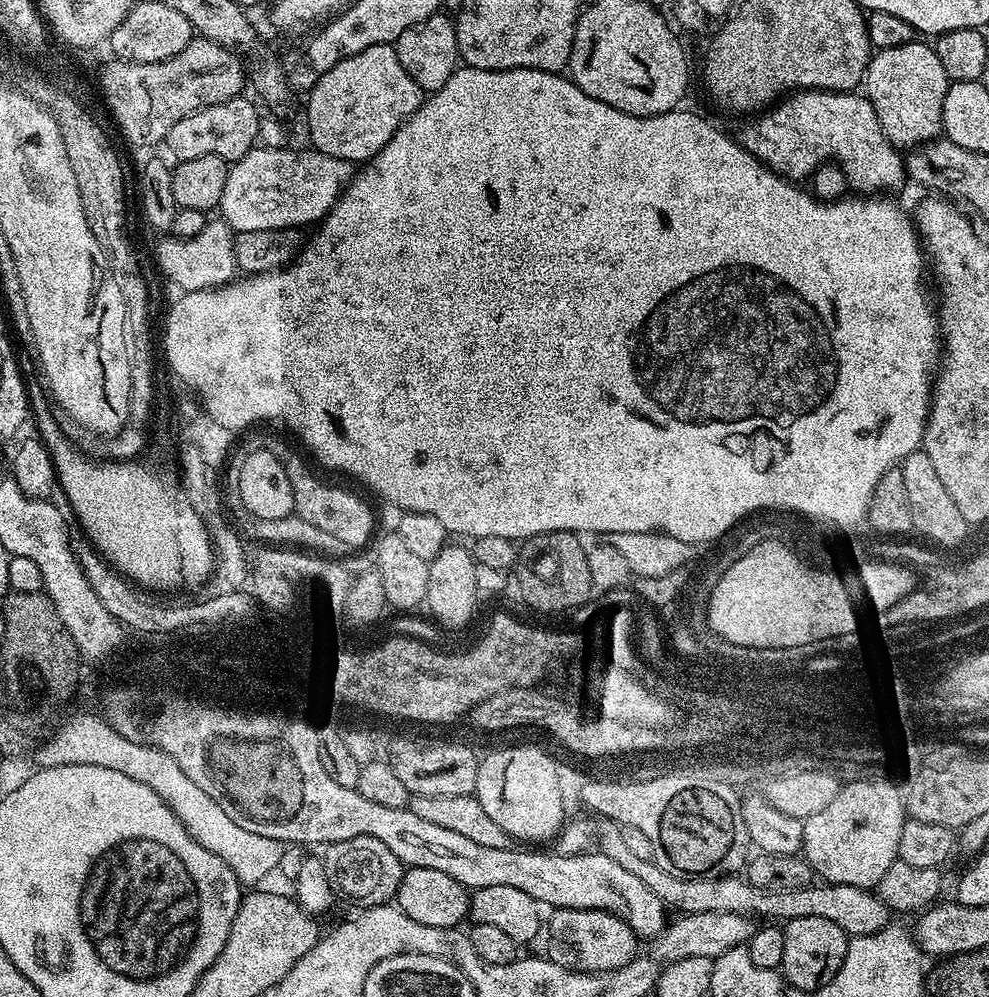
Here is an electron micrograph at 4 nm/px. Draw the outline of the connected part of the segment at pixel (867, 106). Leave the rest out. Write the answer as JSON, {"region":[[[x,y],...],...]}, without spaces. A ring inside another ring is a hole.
{"region":[[[797,90],[749,120],[752,121],[738,135],[739,143],[744,145],[747,152],[753,152],[770,171],[777,172],[785,180],[807,181],[812,173],[832,161],[844,171],[849,185],[860,194],[892,194],[895,188],[906,184],[905,157],[901,149],[894,147],[886,138],[882,122],[878,122],[878,114],[867,95],[857,94],[855,91]]]}

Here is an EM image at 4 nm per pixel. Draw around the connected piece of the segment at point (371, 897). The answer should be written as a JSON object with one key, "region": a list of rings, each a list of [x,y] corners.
{"region":[[[369,836],[346,838],[346,842],[329,844],[323,849],[322,859],[333,893],[353,900],[360,908],[373,908],[395,901],[406,871],[406,865],[396,857],[394,850],[390,850],[390,846],[386,846],[386,842],[378,842],[378,838]]]}

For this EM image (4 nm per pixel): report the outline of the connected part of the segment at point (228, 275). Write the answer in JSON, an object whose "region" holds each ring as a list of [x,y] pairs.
{"region":[[[220,218],[207,221],[199,234],[180,239],[171,234],[156,244],[156,264],[172,284],[177,284],[181,293],[200,292],[204,288],[223,288],[237,279],[238,269],[234,258],[234,231]]]}

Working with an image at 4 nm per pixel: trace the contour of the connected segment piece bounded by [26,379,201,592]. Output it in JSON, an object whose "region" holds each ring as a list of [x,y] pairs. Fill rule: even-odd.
{"region":[[[29,379],[26,384],[30,416],[34,424],[36,420],[36,428],[40,431],[37,432],[38,439],[52,455],[59,491],[64,491],[87,542],[125,580],[141,589],[149,588],[152,592],[199,589],[201,584],[197,580],[188,580],[188,576],[184,576],[180,532],[176,532],[176,516],[180,516],[180,508],[189,506],[184,504],[188,492],[182,483],[181,469],[172,472],[168,464],[100,462],[83,456],[74,445],[68,444],[67,434],[56,421],[57,413],[41,381],[37,380]]]}

